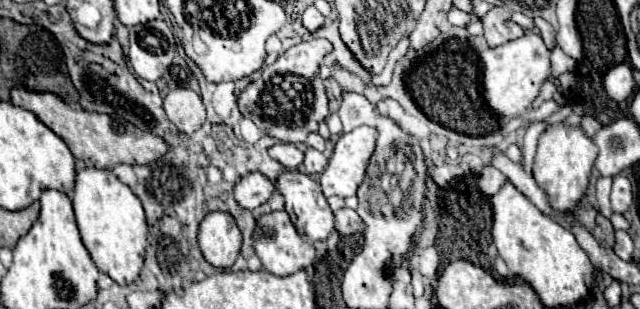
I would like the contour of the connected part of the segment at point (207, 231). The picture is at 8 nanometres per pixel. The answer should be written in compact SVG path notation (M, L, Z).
M208 212L198 226L198 244L204 258L216 268L230 268L240 254L242 234L228 212Z

